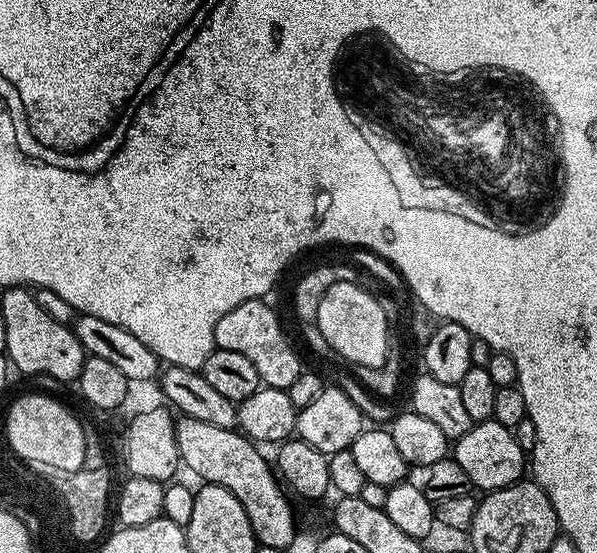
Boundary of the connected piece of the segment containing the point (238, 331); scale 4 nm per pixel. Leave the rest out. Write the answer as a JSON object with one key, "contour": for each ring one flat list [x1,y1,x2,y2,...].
{"contour":[[265,300,245,301,240,307,232,307,220,323,214,328,214,344,224,351,237,351,239,355,248,355,248,360,256,366,263,386,271,389,289,390,292,383,304,371,304,365,298,358,292,342,286,338,278,317,266,306]]}

